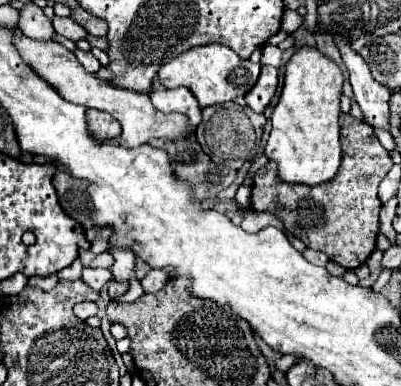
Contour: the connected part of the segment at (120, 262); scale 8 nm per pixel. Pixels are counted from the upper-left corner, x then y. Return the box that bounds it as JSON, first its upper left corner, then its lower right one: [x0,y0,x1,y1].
[110,250,136,284]

